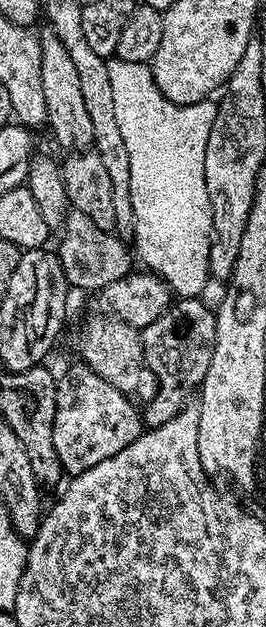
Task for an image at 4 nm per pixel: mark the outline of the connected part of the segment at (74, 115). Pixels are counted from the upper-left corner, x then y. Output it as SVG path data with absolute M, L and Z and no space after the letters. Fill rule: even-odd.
M48 27L42 29L39 36L41 38L41 66L43 67L43 99L47 102L45 125L53 132L54 139L63 148L69 149L65 151L70 154L86 152L94 141L94 127L88 116L87 107L84 106L83 91L79 88L79 75L75 71L75 63L71 60L71 55L67 55L67 47L63 47L63 43L59 43L59 35L55 35Z

